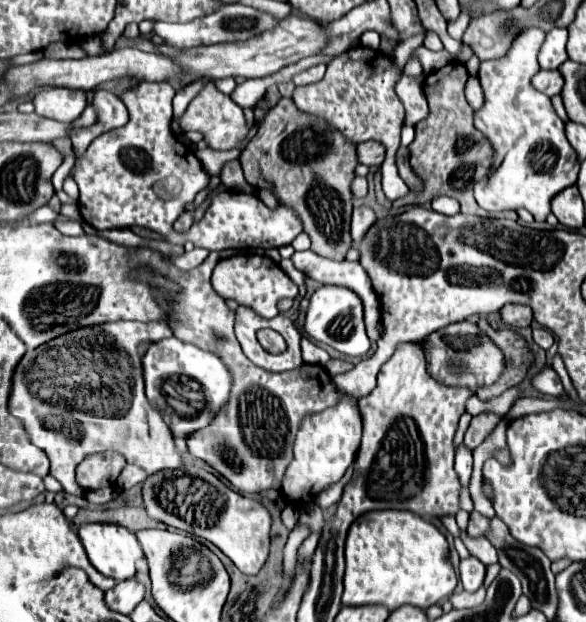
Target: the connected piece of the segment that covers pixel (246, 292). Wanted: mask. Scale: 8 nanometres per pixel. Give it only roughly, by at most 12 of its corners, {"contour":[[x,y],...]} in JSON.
{"contour":[[270,257],[220,259],[212,287],[224,299],[276,317],[296,283]]}

